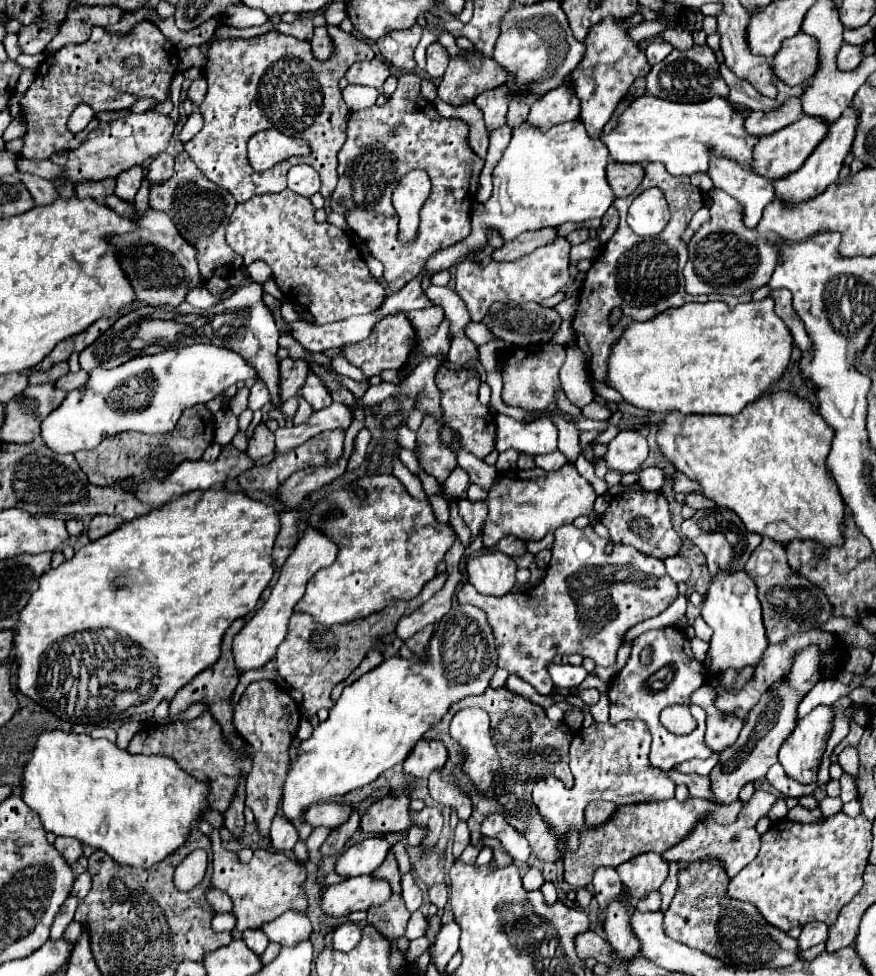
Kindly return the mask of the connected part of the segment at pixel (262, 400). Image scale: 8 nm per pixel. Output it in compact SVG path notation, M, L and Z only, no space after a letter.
M255 383L253 387L251 387L251 411L257 411L257 409L261 409L263 405L267 405L269 403L269 395L267 395L267 389L263 387L263 383Z

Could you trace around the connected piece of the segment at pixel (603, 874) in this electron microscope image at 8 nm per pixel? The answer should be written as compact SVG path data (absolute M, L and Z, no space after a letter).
M601 867L595 875L593 875L593 887L595 887L595 899L599 903L599 917L597 917L597 925L603 927L603 913L607 909L607 905L615 899L621 897L621 883L619 883L619 875L617 871L611 867Z

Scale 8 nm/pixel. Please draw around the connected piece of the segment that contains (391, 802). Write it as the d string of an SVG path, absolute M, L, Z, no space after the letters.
M403 787L391 789L391 795L373 803L361 817L361 829L373 831L405 831L411 827L409 819L409 795Z

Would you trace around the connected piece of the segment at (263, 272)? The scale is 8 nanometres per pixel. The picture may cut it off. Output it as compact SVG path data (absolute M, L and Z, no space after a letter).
M261 260L253 262L247 267L247 270L252 280L258 283L263 283L272 278L271 268Z

